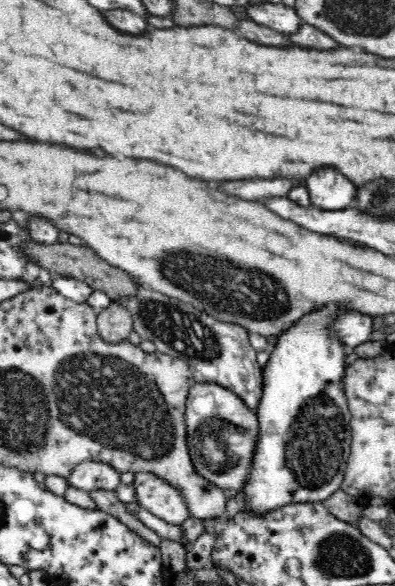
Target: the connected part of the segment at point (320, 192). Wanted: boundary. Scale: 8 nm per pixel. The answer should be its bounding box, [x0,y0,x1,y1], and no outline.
[307,167,353,210]

